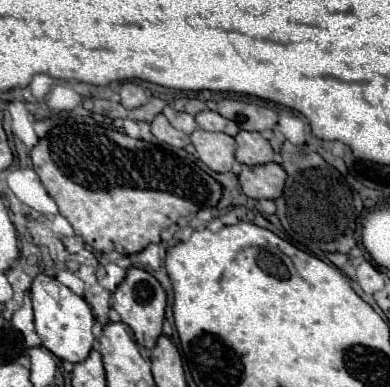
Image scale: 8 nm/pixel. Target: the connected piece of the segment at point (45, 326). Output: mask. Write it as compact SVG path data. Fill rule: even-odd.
M38 273L34 277L30 287L30 297L34 309L34 327L42 345L62 361L82 363L82 359L86 359L94 343L94 335L92 335L94 315L90 305L80 295L76 295L66 285L62 285L58 279L44 273Z

